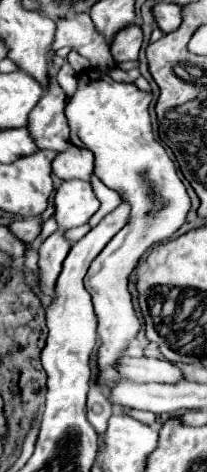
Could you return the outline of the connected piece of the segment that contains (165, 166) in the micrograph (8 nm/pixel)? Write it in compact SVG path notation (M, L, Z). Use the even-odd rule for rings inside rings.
M85 69L79 73L79 89L71 97L69 105L65 107L65 115L69 119L69 129L71 129L71 143L81 147L81 143L93 151L95 155L95 175L113 191L121 195L125 203L129 203L129 219L125 227L107 243L107 247L91 261L91 267L85 277L85 289L91 295L93 309L97 315L97 337L99 337L99 349L97 349L97 383L105 387L109 393L115 383L123 379L123 375L117 371L117 363L123 357L129 341L137 337L141 331L141 321L135 315L133 303L131 303L131 293L127 289L129 277L135 271L139 259L157 243L167 241L183 223L185 215L191 207L191 199L185 191L185 185L177 177L175 165L169 159L167 151L155 141L153 129L151 129L151 117L149 117L149 103L151 103L151 93L143 93L137 89L133 83L117 83L113 81L107 73L99 73L97 69Z

